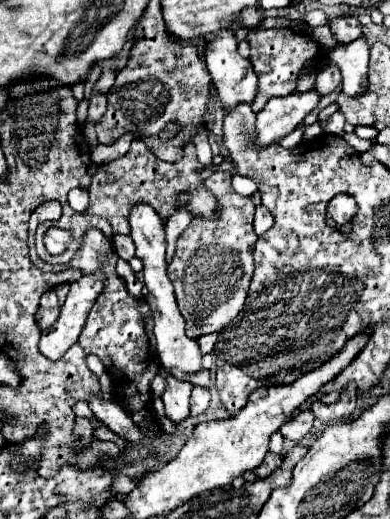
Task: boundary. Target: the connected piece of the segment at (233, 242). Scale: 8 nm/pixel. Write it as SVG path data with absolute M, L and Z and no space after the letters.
M216 171L204 185L222 201L222 217L214 221L192 219L176 243L176 255L168 265L168 277L176 287L176 301L186 319L186 335L198 339L208 333L222 331L244 307L244 299L252 281L256 233L252 229L254 203L250 197L234 193L230 172Z

